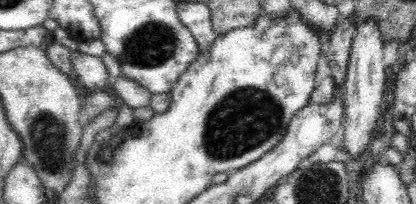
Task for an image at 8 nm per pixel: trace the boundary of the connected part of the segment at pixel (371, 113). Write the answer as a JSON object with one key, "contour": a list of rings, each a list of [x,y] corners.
{"contour":[[[367,19],[357,25],[343,88],[345,113],[343,145],[345,151],[352,158],[356,156],[362,157],[367,151],[372,134],[377,133],[383,117],[380,112],[380,103],[382,103],[382,97],[384,97],[382,93],[384,93],[384,85],[386,84],[386,70],[382,62],[384,44],[379,23],[375,19]]]}

